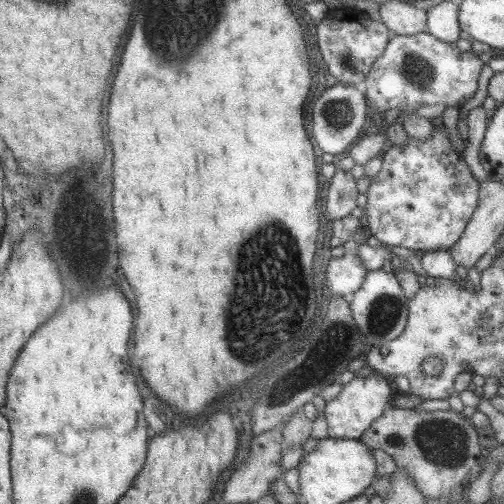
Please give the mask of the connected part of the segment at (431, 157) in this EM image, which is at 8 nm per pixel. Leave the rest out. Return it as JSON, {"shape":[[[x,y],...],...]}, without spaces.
{"shape":[[[439,120],[433,122],[430,135],[426,139],[407,136],[400,147],[387,145],[378,156],[381,158],[379,172],[372,176],[366,192],[365,228],[383,245],[402,246],[423,253],[433,250],[448,250],[461,236],[469,217],[474,213],[478,201],[480,182],[472,175],[463,160],[462,152],[455,150],[449,141],[449,134]]]}

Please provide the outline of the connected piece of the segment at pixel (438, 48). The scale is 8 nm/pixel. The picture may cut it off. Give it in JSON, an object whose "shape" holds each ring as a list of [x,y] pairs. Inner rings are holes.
{"shape":[[[421,31],[410,35],[396,34],[393,38],[387,41],[382,54],[371,65],[371,68],[369,69],[369,72],[367,73],[367,76],[361,86],[366,95],[367,105],[370,106],[371,110],[375,110],[380,116],[384,113],[388,116],[394,116],[401,109],[408,108],[413,110],[418,106],[424,106],[427,104],[444,104],[446,108],[447,106],[451,106],[453,104],[459,104],[463,98],[465,98],[466,101],[473,96],[475,90],[477,90],[477,77],[479,76],[479,70],[481,70],[481,66],[483,66],[483,64],[484,63],[477,57],[476,53],[473,53],[471,50],[461,51],[455,47],[455,43],[441,42],[427,32]]]}

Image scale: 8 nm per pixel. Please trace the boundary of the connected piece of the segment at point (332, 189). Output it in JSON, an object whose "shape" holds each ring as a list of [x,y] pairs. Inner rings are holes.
{"shape":[[[335,168],[325,196],[325,208],[331,220],[350,215],[356,207],[358,192],[355,181],[349,171]]]}

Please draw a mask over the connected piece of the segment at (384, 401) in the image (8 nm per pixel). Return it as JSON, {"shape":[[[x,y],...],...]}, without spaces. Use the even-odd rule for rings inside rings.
{"shape":[[[373,372],[369,378],[354,377],[343,385],[339,394],[333,400],[326,402],[325,410],[323,410],[328,438],[358,440],[371,423],[389,408],[391,386],[388,379]]]}

